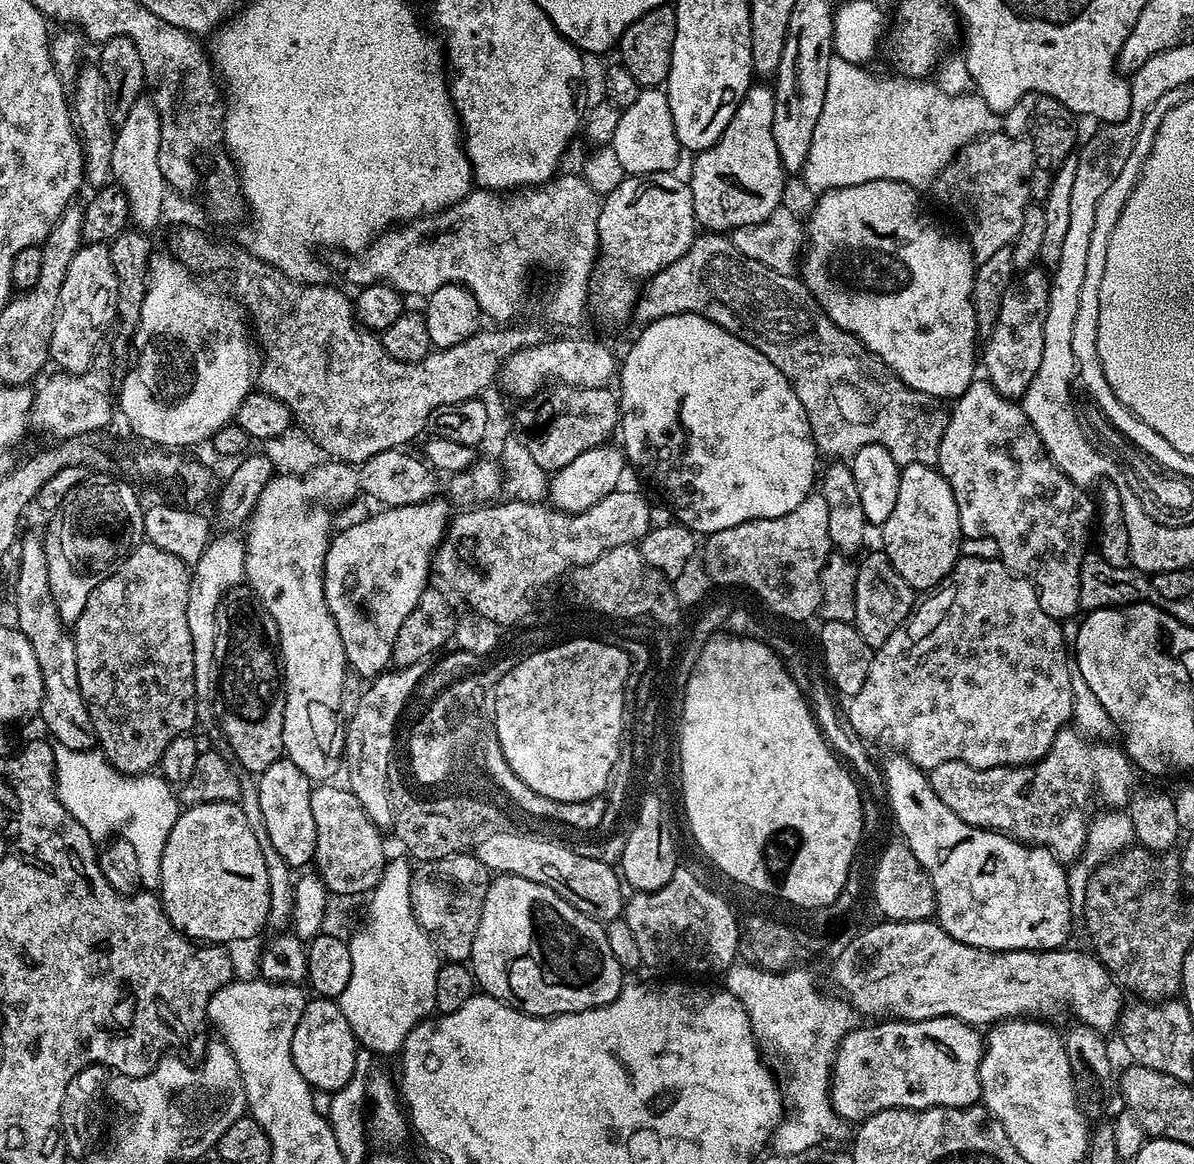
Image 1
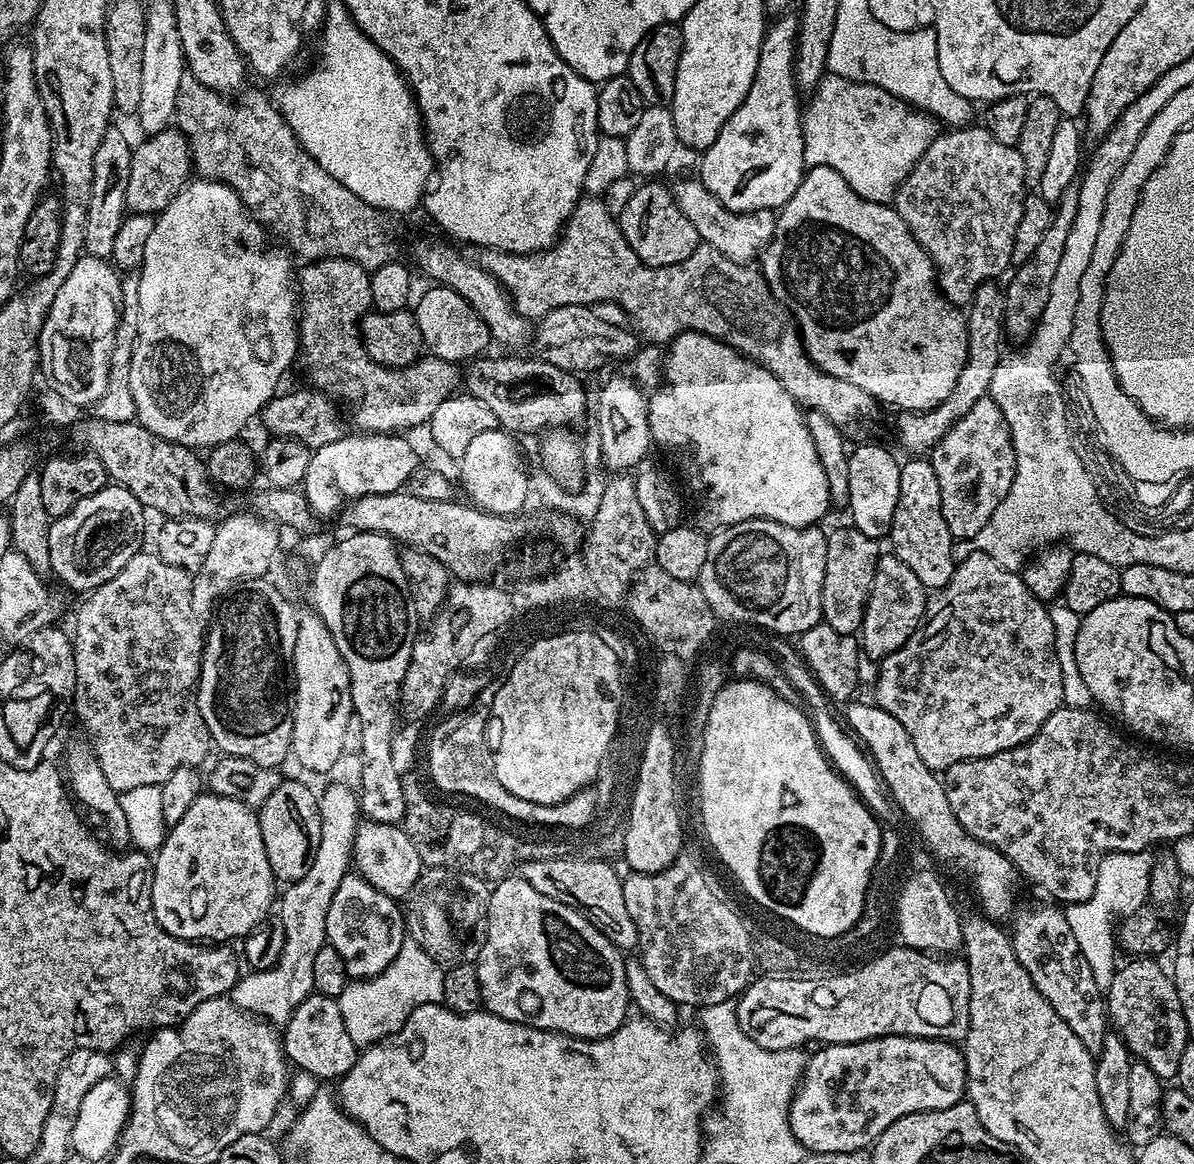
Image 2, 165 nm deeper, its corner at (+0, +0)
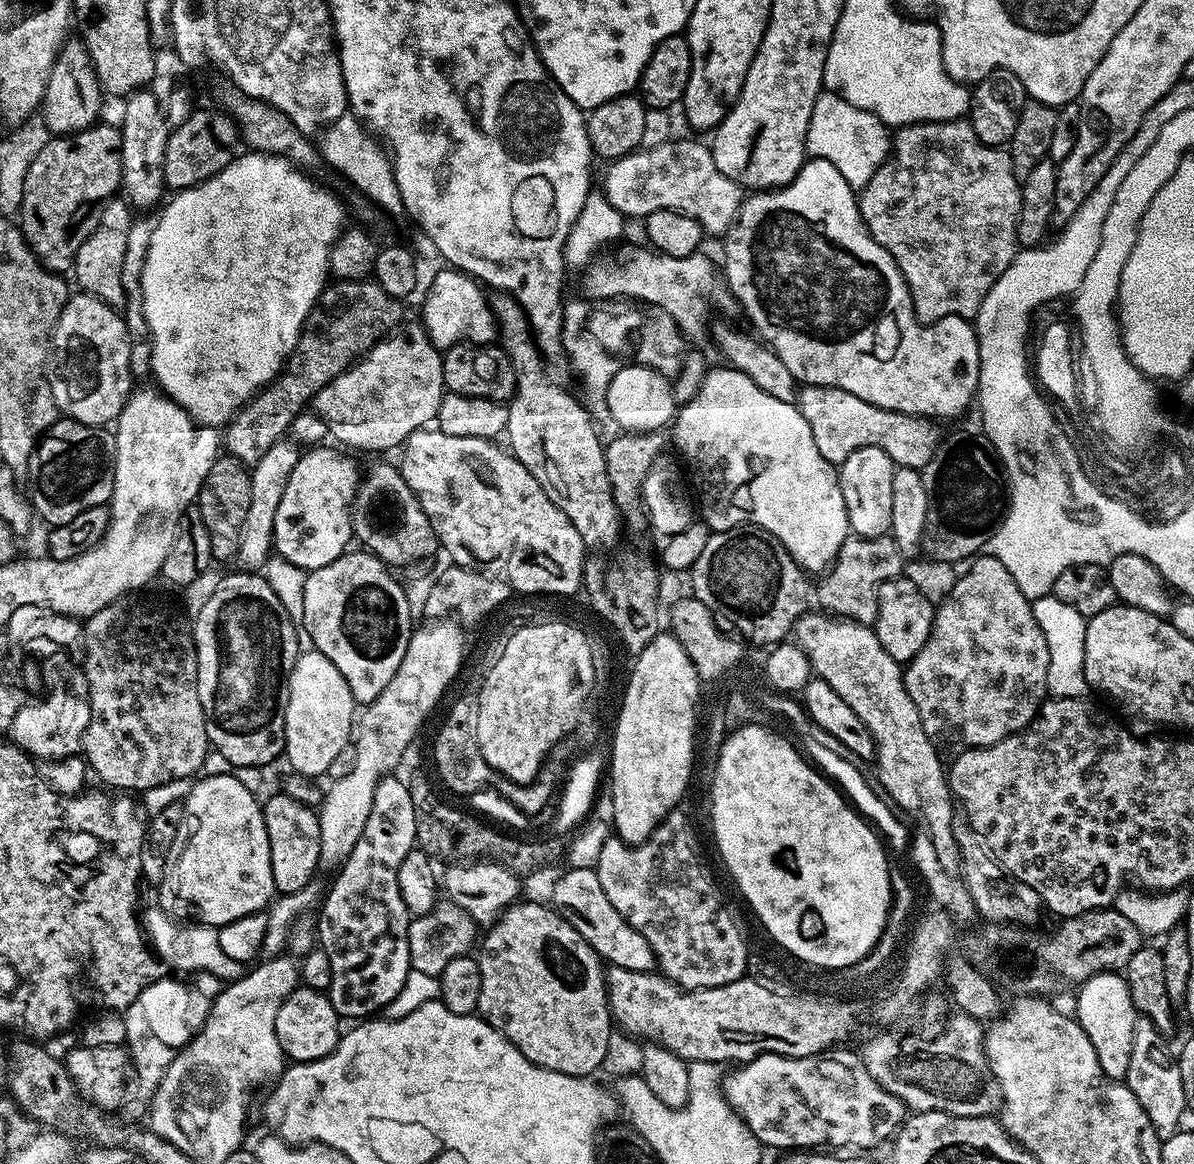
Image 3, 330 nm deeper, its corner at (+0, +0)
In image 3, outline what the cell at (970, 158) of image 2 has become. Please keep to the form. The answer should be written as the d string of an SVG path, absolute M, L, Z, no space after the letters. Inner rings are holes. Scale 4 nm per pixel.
M964 118L947 120L941 124L906 124L897 132L900 133L895 133L888 159L876 171L874 178L870 178L866 187L859 189L858 203L864 224L872 237L894 258L908 287L914 314L921 324L937 324L947 316L975 318L986 294L994 286L994 282L998 282L998 278L1002 278L1002 274L1010 266L1010 262L1016 257L1018 251L1016 231L1020 217L1021 181L1016 179L1012 169L1012 157L1003 147L984 144L980 141L978 134L974 134L971 123Z

